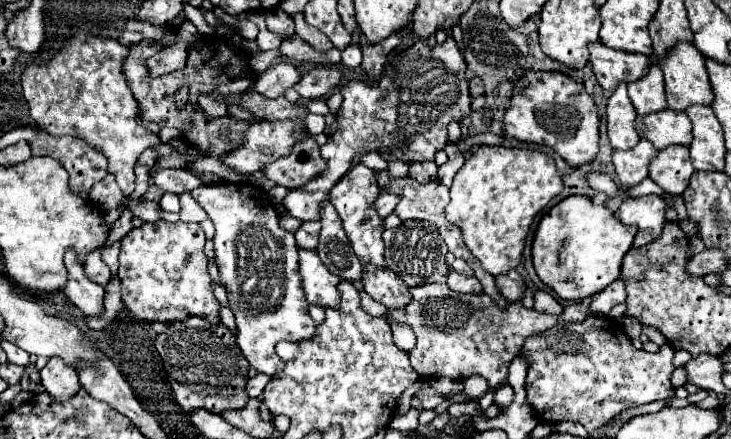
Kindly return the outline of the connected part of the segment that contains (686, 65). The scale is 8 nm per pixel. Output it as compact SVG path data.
M692 44L674 46L658 66L666 78L666 96L672 110L684 112L694 104L710 106L714 102L706 58Z

